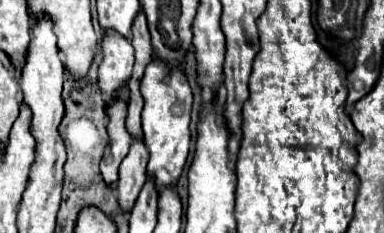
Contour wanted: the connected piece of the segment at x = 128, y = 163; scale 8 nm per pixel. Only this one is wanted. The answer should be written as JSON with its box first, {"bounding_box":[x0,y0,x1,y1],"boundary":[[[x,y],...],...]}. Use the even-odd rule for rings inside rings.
{"bounding_box":[117,137,149,213],"boundary":[[[135,137],[129,155],[123,159],[119,167],[119,181],[117,181],[117,193],[119,193],[119,205],[125,213],[131,211],[131,207],[137,201],[137,195],[147,179],[147,159],[149,153],[145,149],[145,139]]]}

